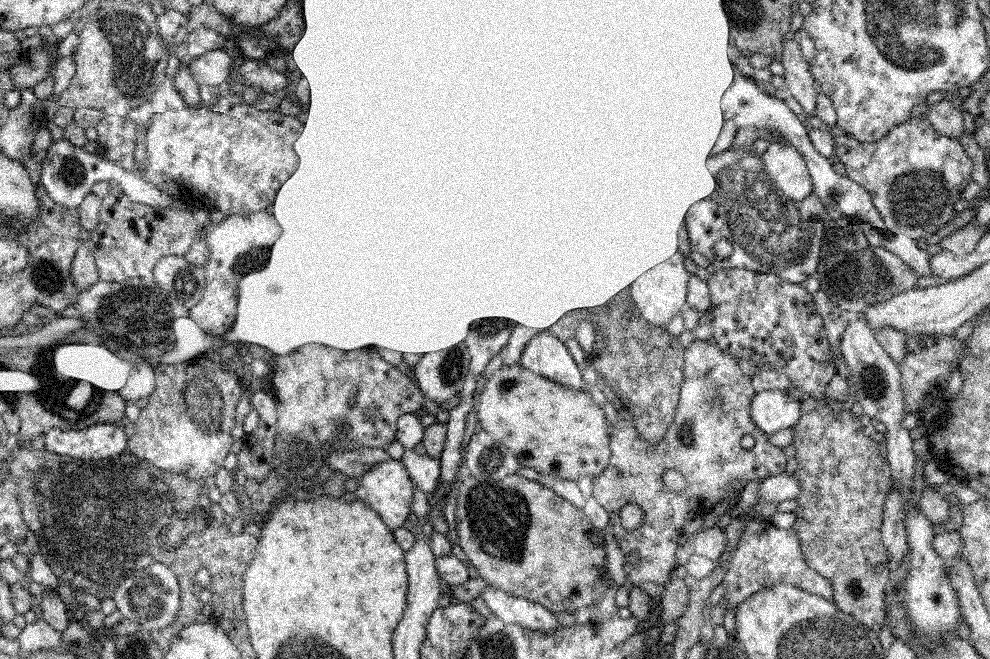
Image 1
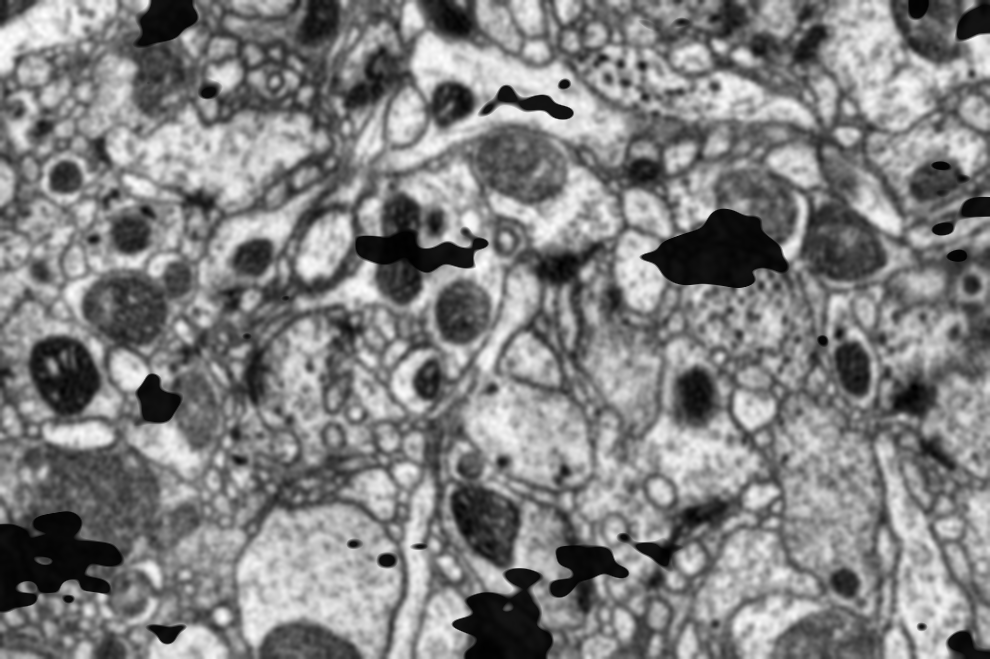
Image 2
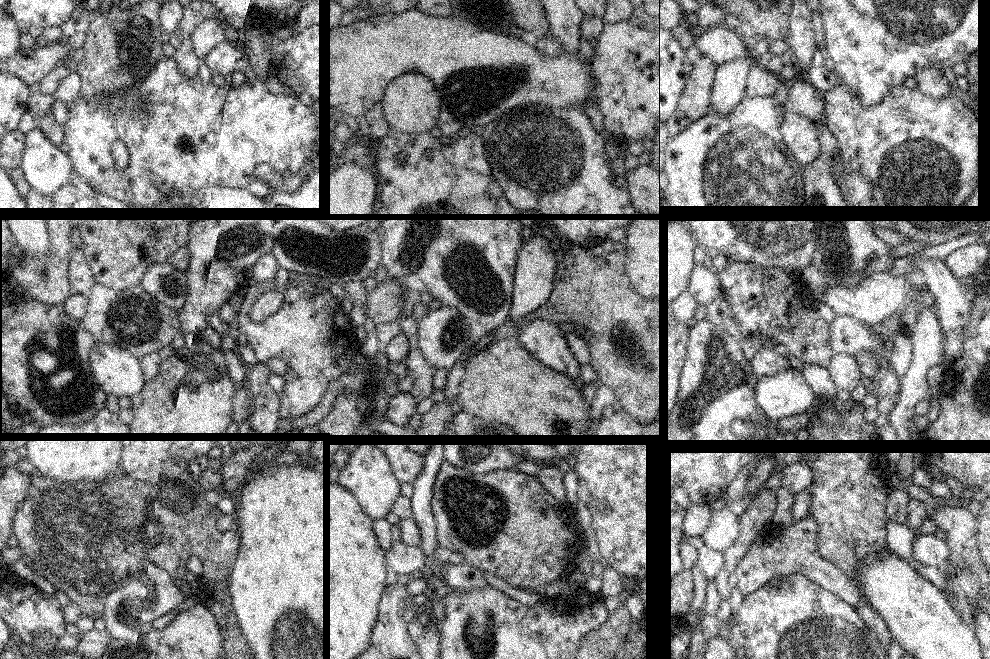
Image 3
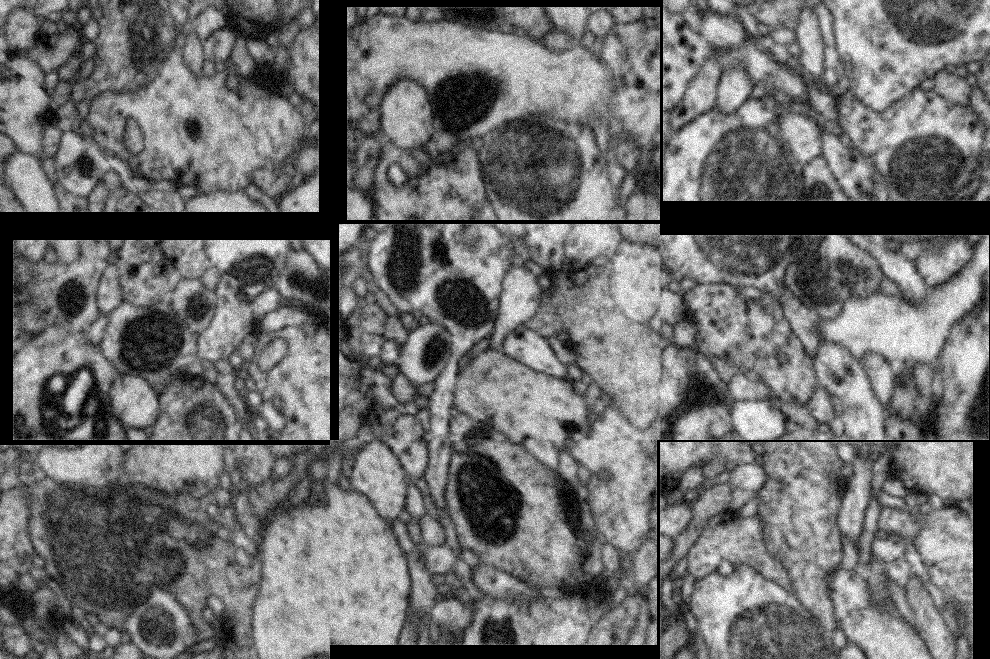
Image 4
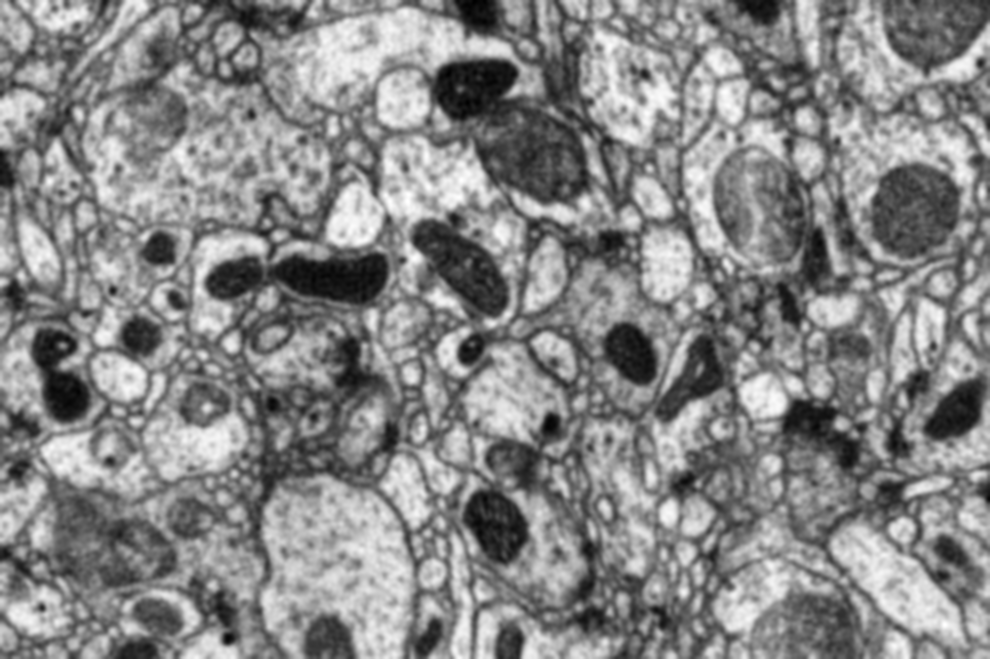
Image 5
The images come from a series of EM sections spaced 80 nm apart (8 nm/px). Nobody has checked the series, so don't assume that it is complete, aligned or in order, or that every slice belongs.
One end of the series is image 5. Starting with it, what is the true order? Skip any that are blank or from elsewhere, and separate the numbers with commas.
5, 3, 4, 1, 2

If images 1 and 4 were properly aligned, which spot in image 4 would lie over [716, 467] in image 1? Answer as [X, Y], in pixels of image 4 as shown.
[675, 453]

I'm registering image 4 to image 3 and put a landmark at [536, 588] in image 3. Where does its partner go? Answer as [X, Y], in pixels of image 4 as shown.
[552, 576]

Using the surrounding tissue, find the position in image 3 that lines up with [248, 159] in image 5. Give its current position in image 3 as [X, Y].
[235, 126]

